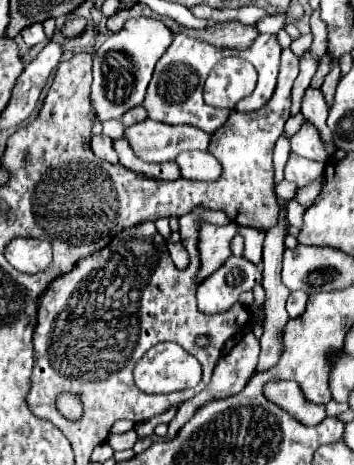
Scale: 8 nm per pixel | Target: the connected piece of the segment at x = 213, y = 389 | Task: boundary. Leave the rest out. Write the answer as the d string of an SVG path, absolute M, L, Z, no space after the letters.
M247 333L245 337L239 339L239 343L237 343L237 345L235 345L227 355L223 355L223 357L217 361L209 385L207 385L201 393L197 393L197 397L179 403L177 417L169 423L169 433L167 433L163 439L159 439L159 441L171 441L171 439L179 433L179 429L181 429L181 427L183 427L183 425L185 425L185 423L195 415L195 411L201 409L203 405L207 405L207 401L223 399L223 397L231 397L231 395L237 395L239 391L243 391L243 387L249 383L249 379L251 379L253 373L255 373L257 357L259 357L259 339L257 339L253 333Z

